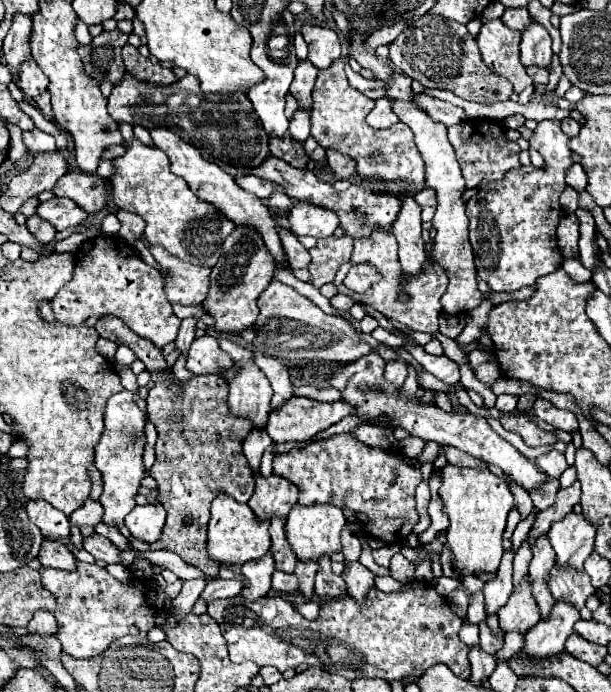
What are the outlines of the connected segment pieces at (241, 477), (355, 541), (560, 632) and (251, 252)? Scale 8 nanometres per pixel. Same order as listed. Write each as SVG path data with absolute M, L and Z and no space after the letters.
M103 316L97 324L95 330L101 338L113 340L117 344L125 344L129 346L135 356L145 364L145 368L153 374L153 388L149 390L147 396L147 416L149 420L155 424L159 438L155 444L155 452L157 452L157 460L149 470L149 476L153 476L159 484L159 504L163 504L167 508L167 522L163 526L163 534L155 544L147 544L143 540L133 540L129 538L129 546L133 550L169 550L179 554L187 564L197 566L203 574L211 576L211 578L219 578L219 564L215 564L215 560L211 560L207 556L207 524L209 524L209 506L211 500L219 494L225 492L229 496L233 496L235 500L249 500L251 494L255 492L255 482L253 482L253 474L249 468L249 462L241 450L243 440L247 438L247 434L253 430L251 424L247 424L247 420L231 416L229 412L229 404L227 404L227 380L217 376L217 374L205 374L205 376L195 376L193 380L189 380L187 384L183 384L181 380L175 378L175 374L171 374L171 380L175 380L175 384L179 384L179 388L183 388L183 396L171 396L171 390L167 388L167 380L163 380L163 372L171 372L173 366L167 364L163 350L157 348L155 344L151 344L149 340L137 336L135 332L131 332L119 318L115 316Z
M347 526L343 528L341 532L341 542L343 542L343 554L345 554L345 564L351 564L355 560L359 560L359 554L361 554L361 542L359 538L355 536L355 532L351 532Z
M557 600L551 616L547 620L539 620L525 634L523 654L529 654L537 666L541 666L541 658L551 658L563 652L563 644L567 636L573 634L573 624L579 620L579 610L565 600Z
M235 226L231 236L223 242L223 254L211 270L211 288L207 300L203 302L205 310L217 320L217 330L225 334L241 334L245 328L255 324L259 308L257 298L271 284L275 272L275 258L267 252L263 238L255 228Z

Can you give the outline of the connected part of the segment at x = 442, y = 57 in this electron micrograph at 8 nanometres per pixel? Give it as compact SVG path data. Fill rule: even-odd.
M425 14L415 20L415 24L407 26L389 46L389 58L401 72L421 82L423 88L451 90L463 100L493 104L509 100L513 94L511 82L499 78L495 72L491 72L491 68L487 68L479 54L477 40L469 34L469 30L463 24L451 22L437 14Z

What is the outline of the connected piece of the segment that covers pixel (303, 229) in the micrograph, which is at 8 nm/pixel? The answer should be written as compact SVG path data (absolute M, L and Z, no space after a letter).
M297 202L289 212L289 224L297 236L327 238L339 226L339 216L309 202Z

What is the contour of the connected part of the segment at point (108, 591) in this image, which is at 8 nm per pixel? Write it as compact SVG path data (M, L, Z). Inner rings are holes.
M77 562L73 572L41 568L41 582L55 600L55 618L59 622L57 638L63 644L63 650L75 658L91 658L109 648L109 644L121 636L147 636L151 628L157 626L157 608L149 602L147 580L129 578L127 584L121 584L105 568L95 564Z

